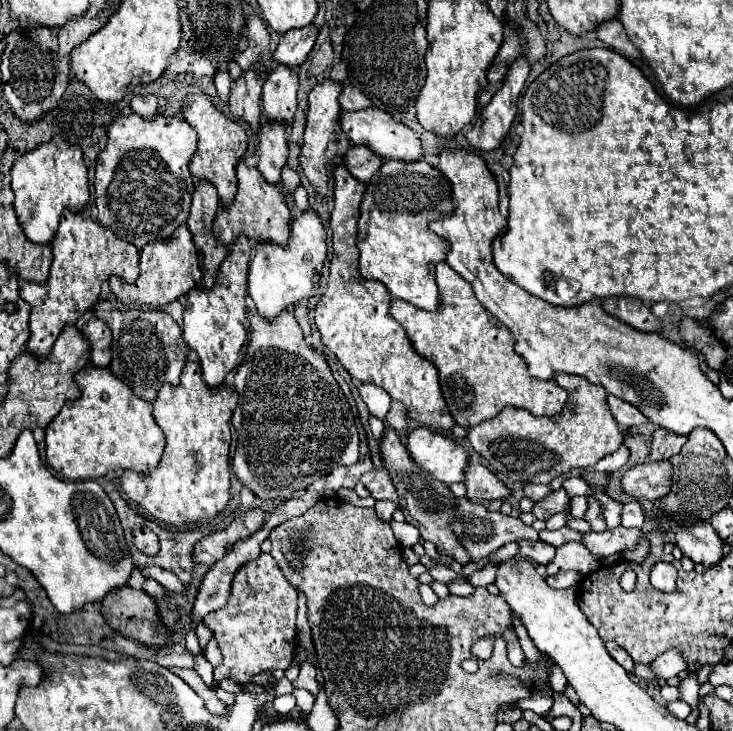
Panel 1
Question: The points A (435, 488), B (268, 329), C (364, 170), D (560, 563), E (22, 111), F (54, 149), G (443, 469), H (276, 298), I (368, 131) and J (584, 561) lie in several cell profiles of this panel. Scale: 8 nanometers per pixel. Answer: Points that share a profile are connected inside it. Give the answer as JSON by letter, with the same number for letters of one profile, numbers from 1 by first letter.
{"A":1,"B":2,"C":3,"D":4,"E":5,"F":6,"G":7,"H":8,"I":9,"J":4}

